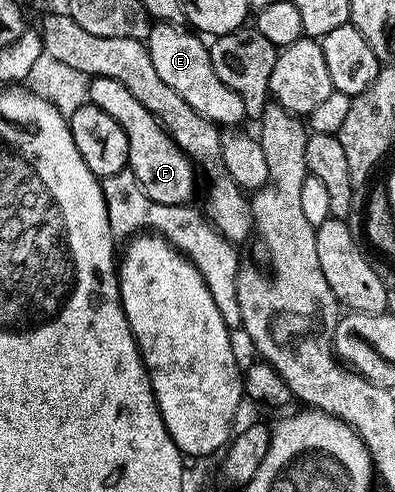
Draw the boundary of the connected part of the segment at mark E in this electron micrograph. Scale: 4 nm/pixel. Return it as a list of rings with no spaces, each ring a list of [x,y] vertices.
[[[156,22],[148,33],[146,45],[158,77],[170,84],[170,88],[174,88],[174,92],[194,108],[194,112],[206,116],[206,120],[221,128],[236,128],[241,125],[240,121],[245,121],[242,96],[218,80],[218,72],[214,72],[214,64],[210,64],[208,46],[199,33],[175,22]]]

